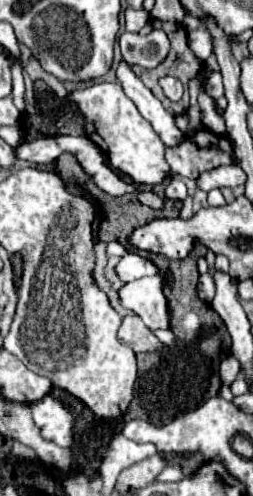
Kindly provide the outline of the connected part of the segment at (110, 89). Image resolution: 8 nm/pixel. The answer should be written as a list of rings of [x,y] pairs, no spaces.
[[[118,82],[110,84],[94,84],[86,90],[76,90],[68,96],[68,102],[76,102],[80,112],[86,120],[86,134],[88,138],[102,148],[102,152],[108,156],[110,166],[114,170],[120,170],[122,174],[130,176],[136,184],[144,186],[156,186],[162,184],[172,172],[164,158],[164,144],[148,124],[148,120],[138,112],[136,104],[124,94],[122,86]]]

